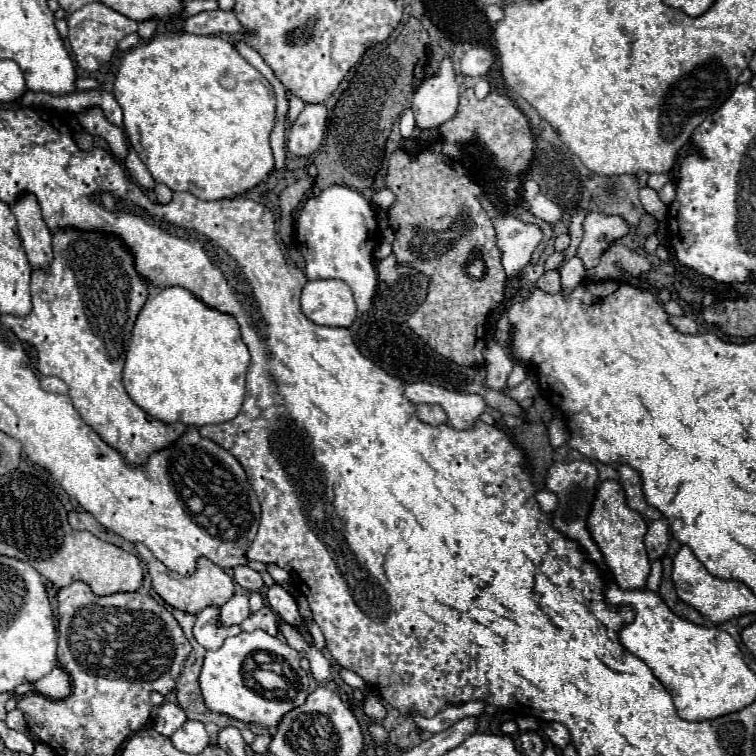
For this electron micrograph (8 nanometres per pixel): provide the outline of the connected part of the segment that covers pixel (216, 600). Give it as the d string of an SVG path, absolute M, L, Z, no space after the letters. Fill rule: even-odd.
M142 543L136 545L136 551L140 553L142 561L144 561L146 567L148 567L148 573L150 573L150 577L152 577L152 587L154 587L154 591L160 595L160 599L162 599L164 603L168 603L168 605L174 607L174 609L180 609L180 611L184 611L184 613L196 615L196 613L200 613L200 611L206 609L206 607L218 607L218 609L220 609L220 607L234 595L234 581L232 581L232 577L230 577L224 569L220 569L218 565L210 563L208 559L200 559L200 561L198 561L198 567L196 567L196 573L194 573L194 575L182 577L182 575L178 575L178 573L174 573L174 571L168 571L166 565L160 563Z

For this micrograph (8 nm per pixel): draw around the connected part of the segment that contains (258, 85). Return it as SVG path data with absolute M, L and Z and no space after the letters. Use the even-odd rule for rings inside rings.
M176 31L176 33L162 33L158 37L152 37L152 39L144 41L144 43L138 43L130 51L126 51L120 59L120 71L118 71L116 81L114 81L114 97L116 97L118 105L122 107L124 129L128 133L128 139L130 139L132 147L136 149L140 159L150 169L154 181L160 181L160 183L168 185L172 191L188 191L188 193L196 195L202 201L230 199L234 195L240 195L244 191L250 191L250 189L266 183L272 169L274 169L274 155L272 155L272 149L270 149L270 133L272 133L274 121L276 121L276 95L274 95L274 89L266 81L266 77L260 71L256 71L236 51L236 47L232 43L224 41L218 35L200 37L200 35L190 35L190 33Z

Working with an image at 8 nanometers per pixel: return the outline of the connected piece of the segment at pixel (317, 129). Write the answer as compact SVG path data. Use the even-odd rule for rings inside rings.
M310 103L294 121L288 135L288 151L298 157L308 157L318 151L326 131L326 105Z

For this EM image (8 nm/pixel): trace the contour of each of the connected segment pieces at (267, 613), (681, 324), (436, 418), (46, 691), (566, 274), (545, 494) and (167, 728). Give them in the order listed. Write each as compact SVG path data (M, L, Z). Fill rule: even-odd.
M262 607L260 611L256 611L254 615L250 615L248 619L244 619L244 623L240 625L242 631L256 631L262 629L268 635L276 637L278 635L278 627L276 627L276 613L270 607Z
M668 317L668 323L670 323L676 331L680 331L680 333L684 333L684 335L696 333L696 323L694 323L690 317Z
M418 405L416 413L428 425L442 425L442 423L446 423L446 413L438 405Z
M56 665L48 675L44 675L38 681L32 683L22 683L14 689L18 695L26 695L26 693L40 693L44 697L50 699L66 699L70 695L70 677L68 673Z
M572 257L564 263L564 267L560 269L560 279L562 279L562 289L560 293L566 297L570 295L574 288L584 280L585 278L585 269L580 257Z
M538 491L536 501L538 501L540 509L546 513L552 513L558 507L558 497L552 491Z
M164 703L158 707L158 717L154 721L154 729L160 735L172 737L172 733L176 729L180 729L184 721L186 721L186 715L184 715L182 707L178 707L176 703Z

